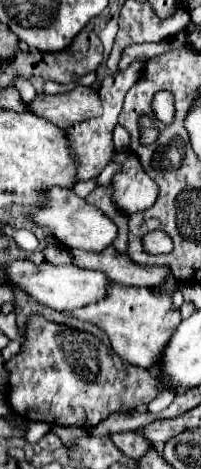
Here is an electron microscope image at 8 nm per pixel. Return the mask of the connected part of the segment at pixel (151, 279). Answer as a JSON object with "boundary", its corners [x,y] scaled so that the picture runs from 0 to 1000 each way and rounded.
{"boundary":[[[562,525],[512,537],[423,537],[353,533],[363,563],[443,576],[502,576],[552,593],[552,601],[592,601],[622,610],[801,610],[831,588],[851,588],[851,571],[831,567],[711,567],[662,559],[632,542],[582,537]]]}

